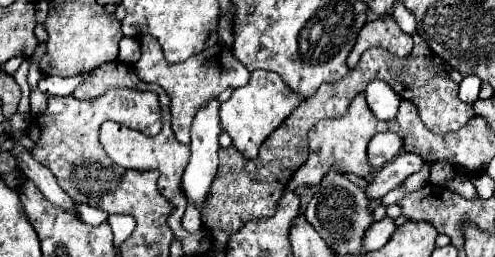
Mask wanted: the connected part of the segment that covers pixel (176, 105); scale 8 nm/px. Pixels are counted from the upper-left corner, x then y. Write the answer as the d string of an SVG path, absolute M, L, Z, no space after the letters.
M149 34L141 36L141 58L135 64L135 70L143 82L159 84L171 98L171 128L175 132L175 138L181 144L189 144L189 128L199 106L219 96L225 88L229 86L239 88L239 86L245 86L249 80L249 70L225 46L223 46L223 52L221 52L221 46L213 46L203 50L201 54L195 54L193 58L187 58L185 62L169 64L163 56L159 42Z

